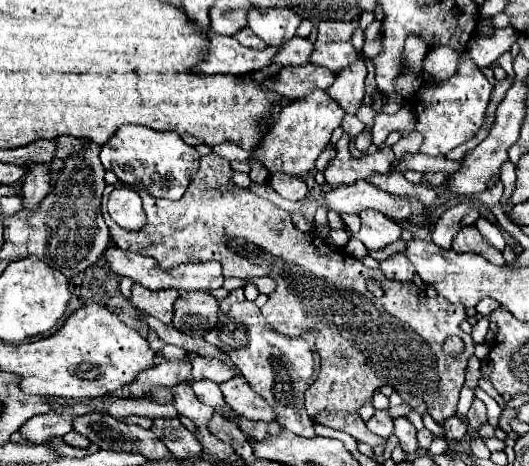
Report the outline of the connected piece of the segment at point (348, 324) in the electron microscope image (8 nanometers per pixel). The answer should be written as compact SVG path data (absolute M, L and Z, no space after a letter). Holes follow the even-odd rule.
M210 153L200 159L200 169L192 177L190 191L180 201L166 201L148 195L148 191L140 191L146 211L146 227L142 231L124 231L118 227L106 211L108 195L114 187L106 185L102 195L102 215L104 221L116 241L116 247L132 253L140 253L144 257L152 257L164 269L172 269L180 263L204 263L218 261L222 265L224 277L272 277L276 281L276 291L268 295L268 306L262 307L264 319L282 335L300 337L306 331L314 331L318 353L324 357L324 367L314 381L306 389L306 409L308 415L314 417L320 411L344 411L356 413L366 401L372 401L376 389L390 385L396 391L410 393L420 397L428 405L428 413L436 423L444 423L448 417L456 413L460 379L464 379L466 363L474 355L474 341L468 333L460 329L460 321L466 319L466 311L462 303L446 303L440 295L426 297L420 293L416 283L396 283L394 279L386 279L380 269L368 269L362 261L350 257L344 251L332 251L326 239L316 233L300 233L294 229L290 221L290 213L254 195L248 189L232 185L230 163L216 153ZM366 279L378 279L384 289L384 297L374 297L366 289ZM448 337L460 337L464 341L464 351L458 355L444 353L444 341Z

